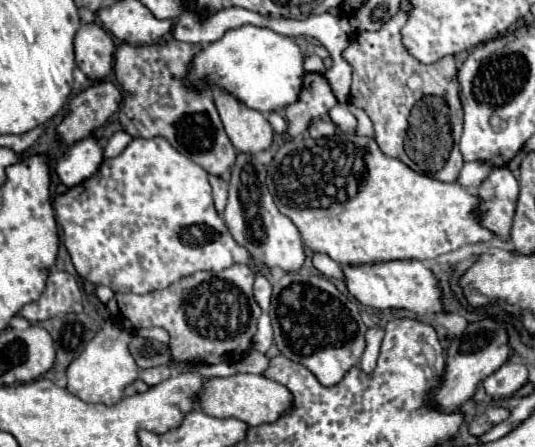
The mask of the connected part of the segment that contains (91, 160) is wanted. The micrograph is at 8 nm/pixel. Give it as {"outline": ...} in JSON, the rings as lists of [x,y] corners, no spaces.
{"outline":[[[84,138],[70,146],[64,156],[56,160],[56,174],[64,186],[78,186],[78,182],[84,182],[90,178],[90,174],[96,174],[98,166],[102,164],[102,146],[98,140]]]}

